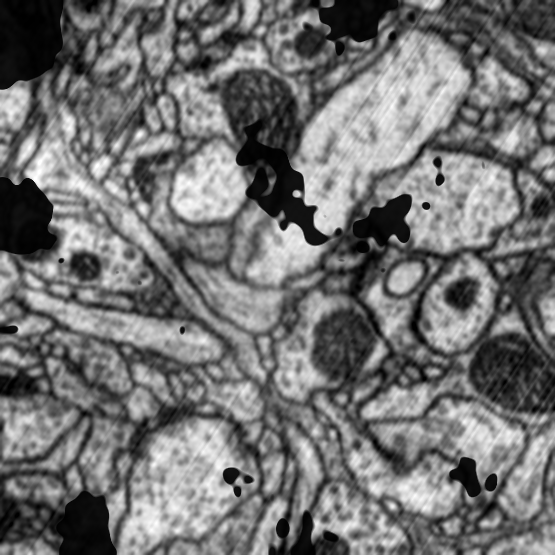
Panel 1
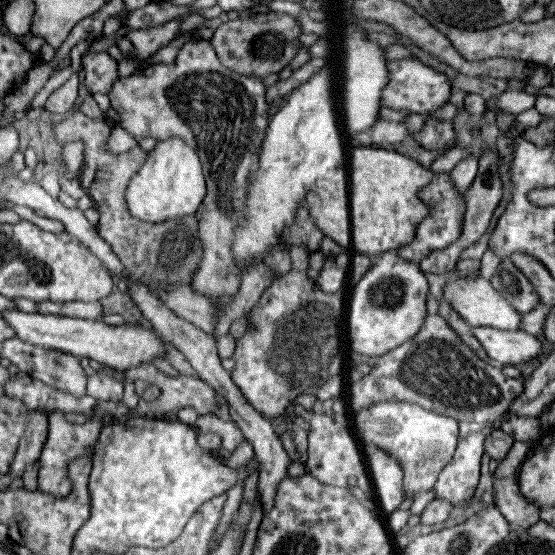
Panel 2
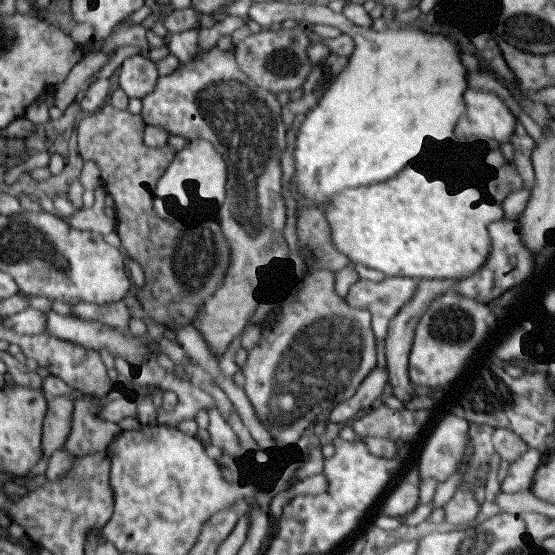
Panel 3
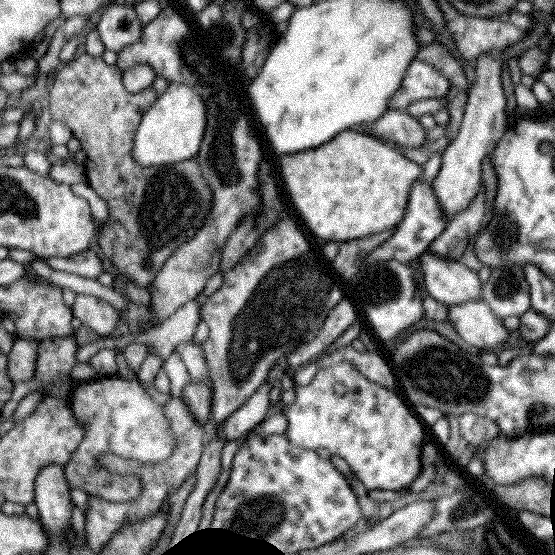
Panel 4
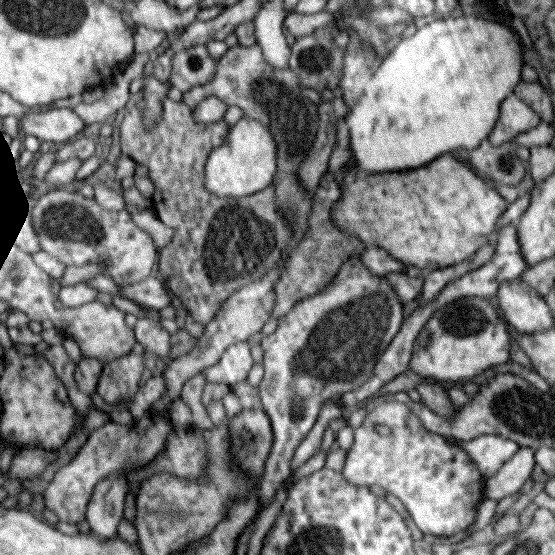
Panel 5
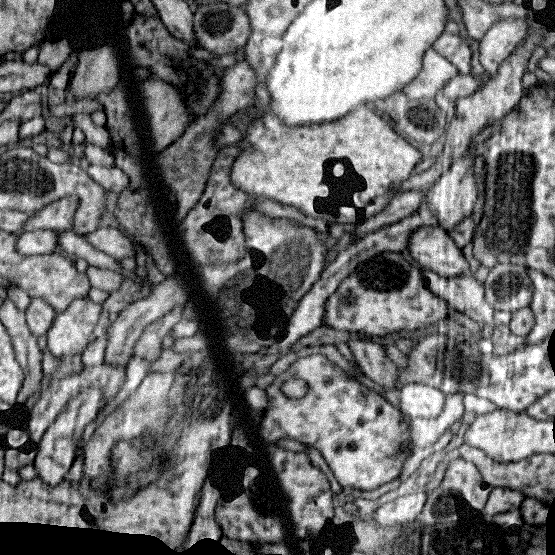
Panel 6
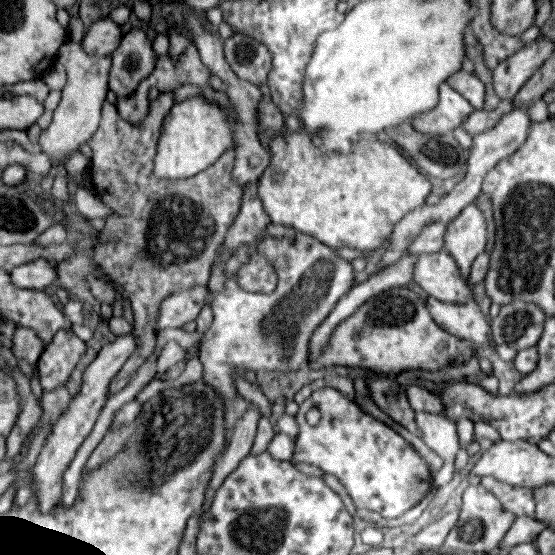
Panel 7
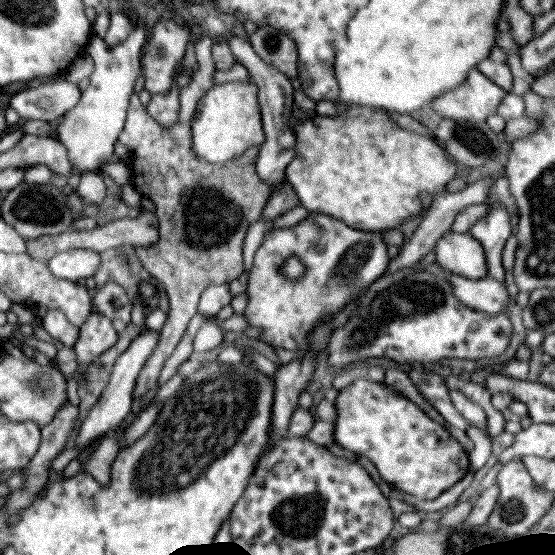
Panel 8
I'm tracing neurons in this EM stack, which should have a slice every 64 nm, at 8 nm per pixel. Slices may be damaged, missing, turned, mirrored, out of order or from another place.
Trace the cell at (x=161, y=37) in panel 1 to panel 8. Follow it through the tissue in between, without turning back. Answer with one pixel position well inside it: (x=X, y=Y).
(x=164, y=49)

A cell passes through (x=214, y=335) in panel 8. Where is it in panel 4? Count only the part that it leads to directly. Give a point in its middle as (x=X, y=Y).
(x=151, y=367)

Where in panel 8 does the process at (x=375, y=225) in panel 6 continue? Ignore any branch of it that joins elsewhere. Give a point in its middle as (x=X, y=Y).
(x=467, y=218)

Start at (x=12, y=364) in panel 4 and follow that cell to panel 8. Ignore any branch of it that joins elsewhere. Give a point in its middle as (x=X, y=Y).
(x=59, y=327)

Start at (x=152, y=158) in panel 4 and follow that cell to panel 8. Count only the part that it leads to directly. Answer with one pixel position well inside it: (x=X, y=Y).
(x=228, y=121)

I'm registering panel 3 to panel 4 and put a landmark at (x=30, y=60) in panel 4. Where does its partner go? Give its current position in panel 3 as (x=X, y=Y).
(x=54, y=109)

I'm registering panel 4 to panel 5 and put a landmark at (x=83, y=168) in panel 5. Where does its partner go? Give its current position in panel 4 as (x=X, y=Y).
(x=14, y=141)

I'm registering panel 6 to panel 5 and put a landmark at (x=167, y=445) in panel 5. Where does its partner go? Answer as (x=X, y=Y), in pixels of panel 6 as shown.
(x=122, y=395)

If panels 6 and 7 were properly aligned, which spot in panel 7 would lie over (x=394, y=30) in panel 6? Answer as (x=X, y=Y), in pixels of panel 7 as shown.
(x=408, y=62)

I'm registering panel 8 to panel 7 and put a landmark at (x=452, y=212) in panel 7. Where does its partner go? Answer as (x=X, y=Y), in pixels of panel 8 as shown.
(x=482, y=195)

